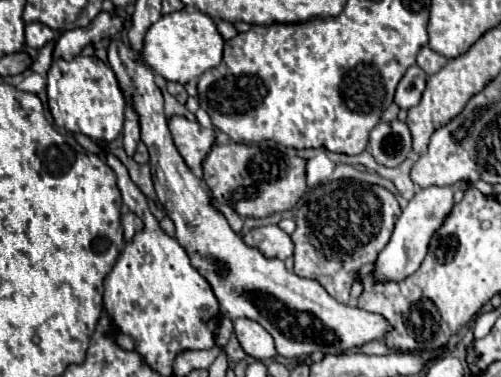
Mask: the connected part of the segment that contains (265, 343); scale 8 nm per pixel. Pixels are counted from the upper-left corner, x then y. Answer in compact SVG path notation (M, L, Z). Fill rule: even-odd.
M237 318L233 322L233 328L235 328L235 334L237 334L243 350L249 356L253 356L257 360L269 360L277 354L271 334L261 324L247 320L247 318Z

